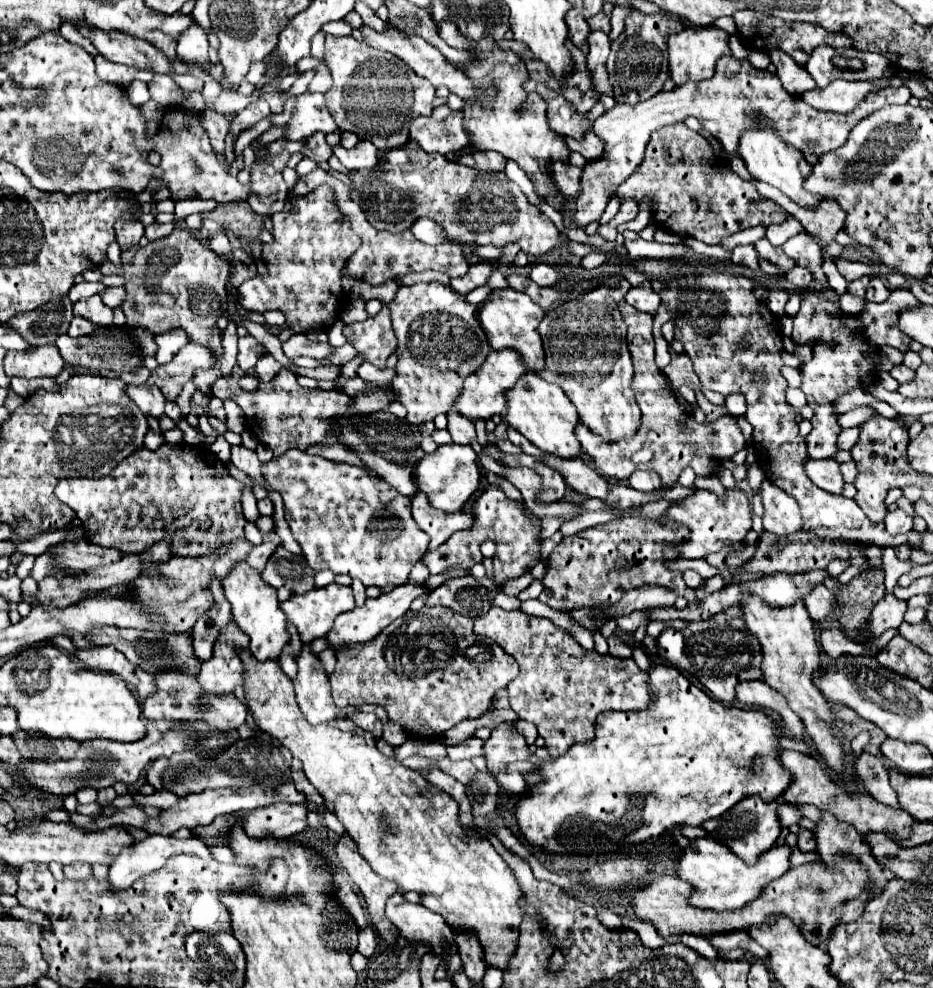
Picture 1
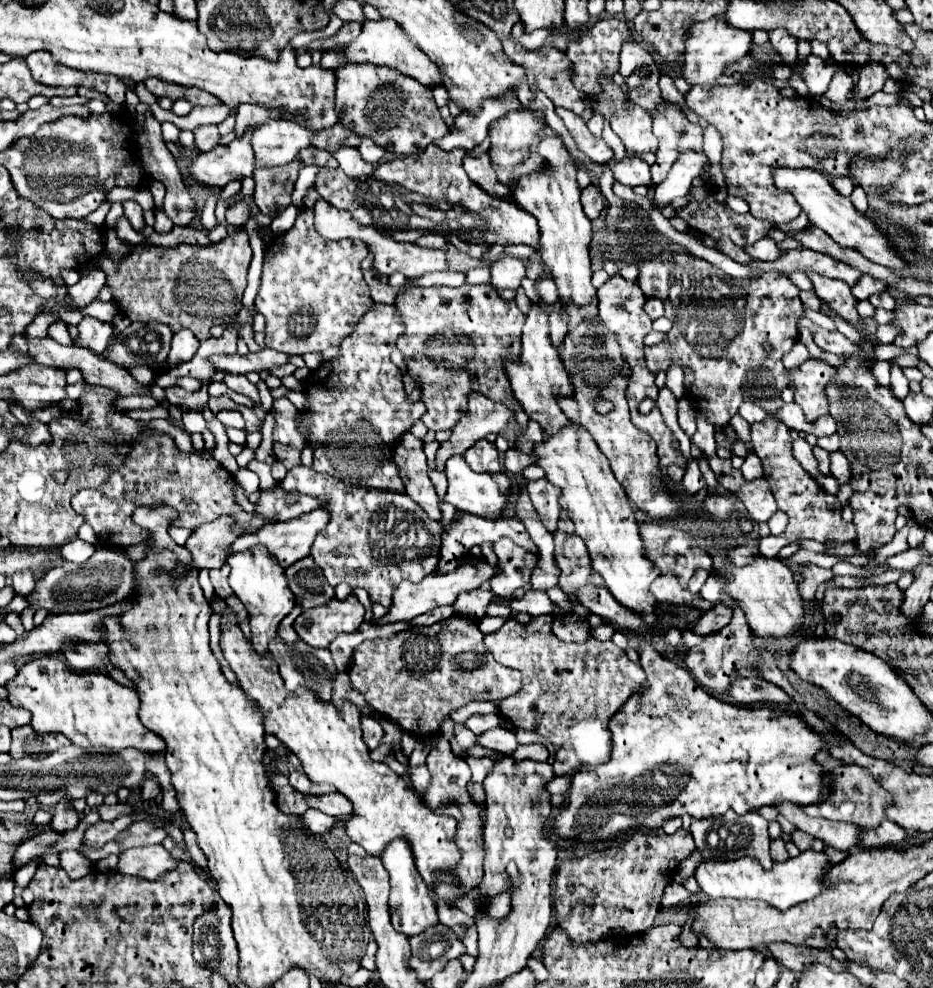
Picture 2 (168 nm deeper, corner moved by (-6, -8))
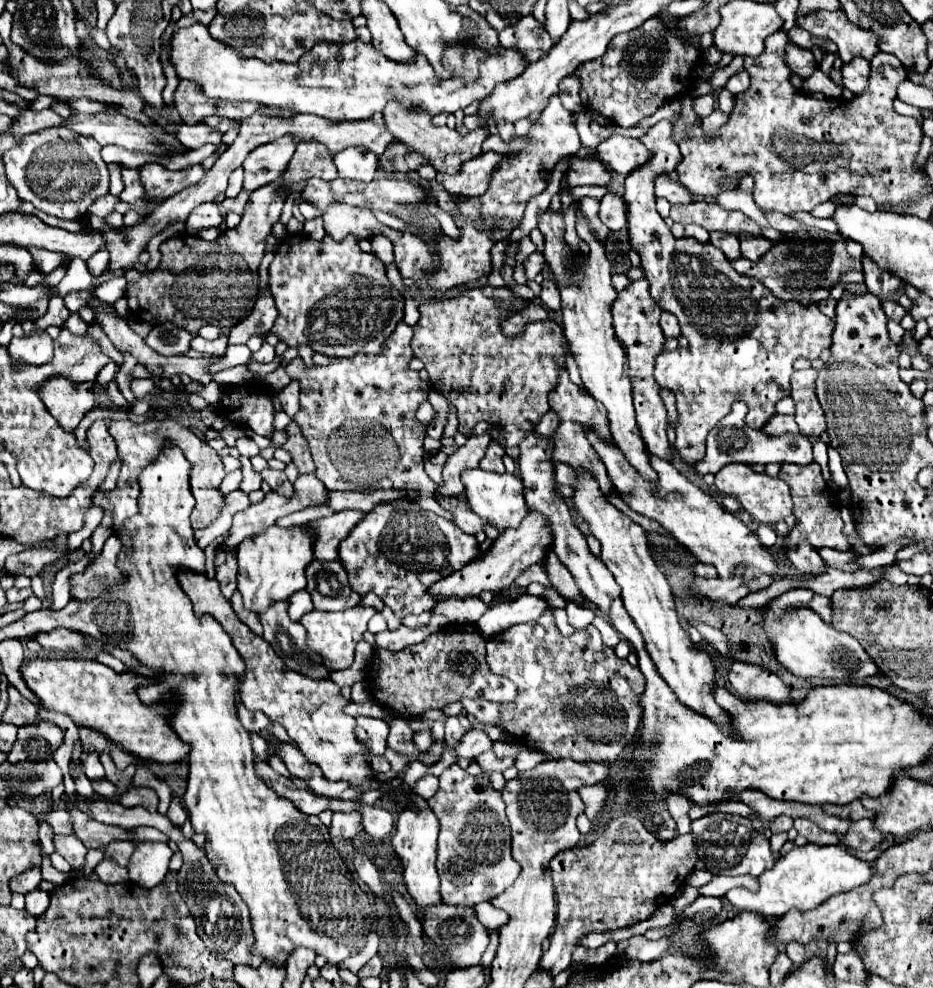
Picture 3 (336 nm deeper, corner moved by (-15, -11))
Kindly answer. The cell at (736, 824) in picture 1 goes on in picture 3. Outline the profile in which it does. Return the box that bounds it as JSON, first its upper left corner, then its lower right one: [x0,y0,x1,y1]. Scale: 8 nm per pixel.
[691,813,775,875]

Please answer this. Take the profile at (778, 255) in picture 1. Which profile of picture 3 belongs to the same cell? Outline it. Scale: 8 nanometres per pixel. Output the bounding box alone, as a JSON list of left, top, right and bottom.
[739,237,775,261]

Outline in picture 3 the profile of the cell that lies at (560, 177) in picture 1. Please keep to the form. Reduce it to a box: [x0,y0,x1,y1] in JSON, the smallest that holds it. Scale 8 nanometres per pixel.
[599,193,627,231]

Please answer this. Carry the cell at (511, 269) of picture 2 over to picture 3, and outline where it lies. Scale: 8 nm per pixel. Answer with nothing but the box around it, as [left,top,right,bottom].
[523,253,545,281]

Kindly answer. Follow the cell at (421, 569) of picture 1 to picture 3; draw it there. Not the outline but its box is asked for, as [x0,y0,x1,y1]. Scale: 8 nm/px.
[545,551,587,605]

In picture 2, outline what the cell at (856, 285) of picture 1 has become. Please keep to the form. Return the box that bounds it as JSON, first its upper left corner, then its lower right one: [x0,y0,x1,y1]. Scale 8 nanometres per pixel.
[852,274,886,300]

